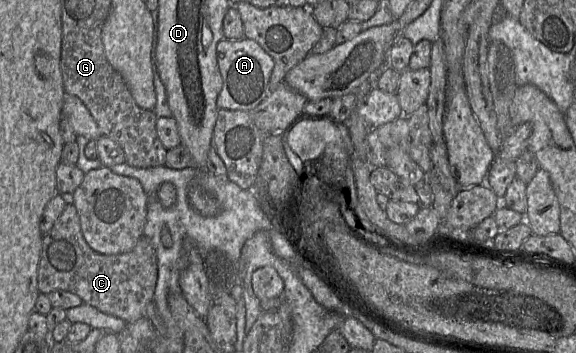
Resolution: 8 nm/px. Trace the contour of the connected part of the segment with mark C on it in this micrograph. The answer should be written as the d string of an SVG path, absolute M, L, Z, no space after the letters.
M73 204L66 205L51 231L43 236L37 271L37 286L42 294L48 295L56 290L69 291L78 295L83 303L126 323L133 323L144 318L147 305L154 302L157 278L156 253L146 237L142 235L136 246L127 253L97 253L82 235L80 219Z

